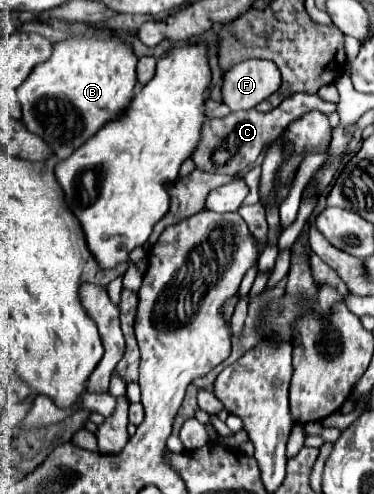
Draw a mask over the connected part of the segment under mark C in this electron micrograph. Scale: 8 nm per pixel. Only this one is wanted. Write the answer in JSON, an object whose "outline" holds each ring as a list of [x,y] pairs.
{"outline":[[[290,94],[278,108],[274,108],[266,114],[252,108],[252,110],[232,112],[226,118],[206,120],[204,130],[200,134],[200,146],[196,146],[196,150],[192,152],[192,160],[194,160],[196,168],[200,168],[200,170],[236,176],[238,172],[252,166],[258,160],[258,156],[262,154],[262,150],[266,150],[274,142],[282,140],[290,122],[302,118],[306,112],[312,112],[312,110],[320,110],[322,114],[330,116],[336,110],[336,106],[330,102],[324,102],[320,96]]]}

